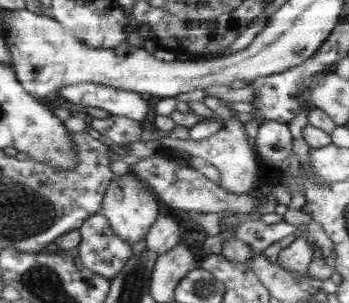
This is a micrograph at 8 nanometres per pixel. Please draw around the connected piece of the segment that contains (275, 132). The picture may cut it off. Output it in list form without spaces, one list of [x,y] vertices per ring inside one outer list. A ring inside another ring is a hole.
[[[265,120],[255,137],[256,153],[271,163],[283,163],[292,153],[292,135],[288,123]]]

